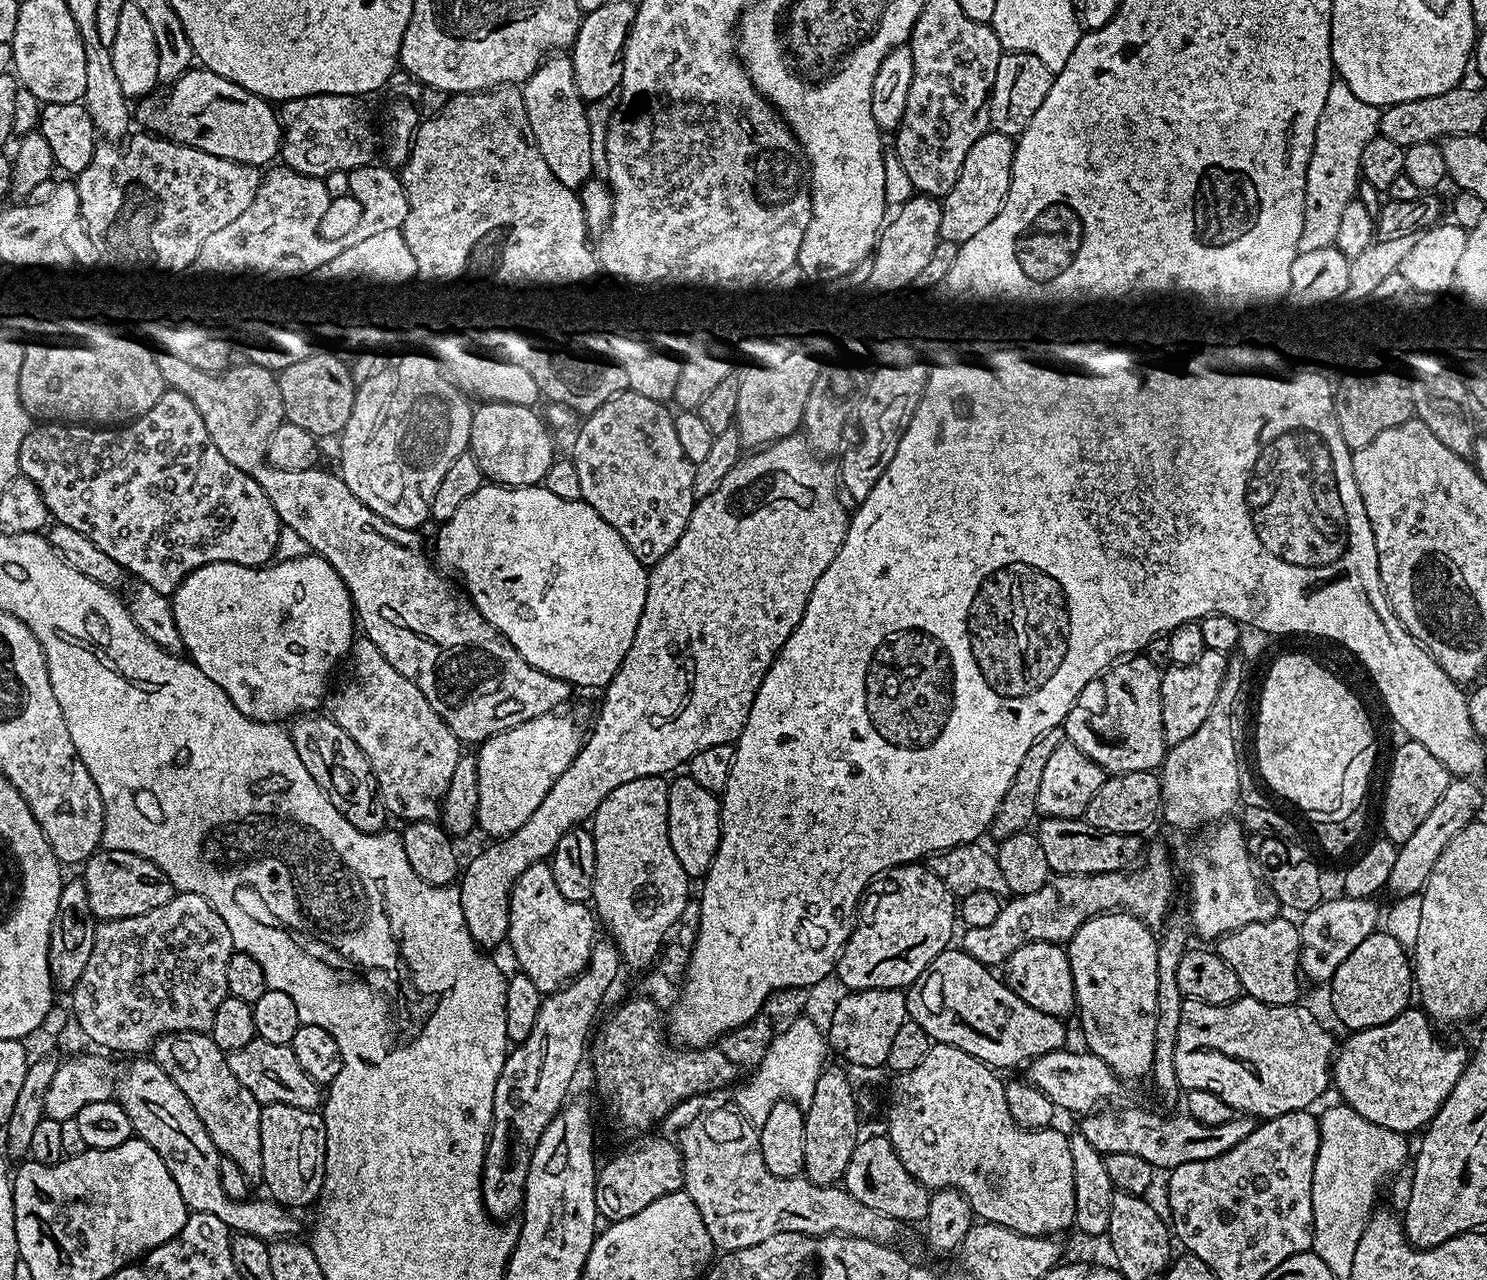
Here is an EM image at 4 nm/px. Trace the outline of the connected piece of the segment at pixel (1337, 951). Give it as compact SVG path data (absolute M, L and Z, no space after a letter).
M1340 899L1323 900L1314 910L1303 915L1299 923L1300 930L1300 970L1305 981L1327 985L1336 973L1338 966L1349 957L1358 944L1374 932L1380 924L1381 909L1376 900Z

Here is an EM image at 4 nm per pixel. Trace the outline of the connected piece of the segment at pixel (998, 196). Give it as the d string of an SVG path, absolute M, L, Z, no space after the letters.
M991 130L985 132L982 138L978 138L974 146L970 146L970 154L966 154L966 162L962 162L962 174L958 174L954 190L950 190L942 200L943 235L947 239L949 236L952 240L967 242L982 234L982 230L986 230L986 226L994 222L1010 190L1015 153L1016 145L1013 137Z

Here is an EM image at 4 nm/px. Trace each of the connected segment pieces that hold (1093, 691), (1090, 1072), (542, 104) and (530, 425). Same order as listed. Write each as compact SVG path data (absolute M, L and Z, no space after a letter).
M1133 654L1127 658L1121 658L1107 668L1105 672L1093 678L1089 684L1082 690L1082 694L1078 694L1078 698L1074 702L1074 706L1068 711L1068 716L1064 719L1062 725L1067 743L1078 746L1078 750L1082 750L1082 754L1089 756L1094 762L1098 762L1098 766L1104 768L1105 773L1115 774L1118 772L1150 772L1159 769L1164 763L1164 754L1166 745L1164 735L1162 734L1162 698L1160 697L1160 678L1162 672L1157 668L1154 662L1150 662L1150 658L1146 654Z
M1067 1047L1054 1050L1050 1054L1042 1054L1037 1060L1029 1060L1026 1065L1027 1083L1033 1084L1050 1102L1056 1105L1057 1109L1068 1112L1080 1112L1087 1114L1100 1104L1103 1100L1108 1100L1116 1091L1122 1087L1121 1081L1092 1052L1081 1050L1081 1052L1068 1052Z
M552 54L538 65L534 74L522 85L526 118L530 118L530 130L536 139L546 166L562 182L562 186L579 190L587 180L593 179L591 166L591 134L588 125L586 101L574 86L574 72L571 59L564 54Z
M489 400L473 407L468 451L478 462L485 481L503 484L505 488L530 488L543 481L546 470L550 470L552 465L554 453L552 453L552 440L548 437L548 428L540 421L536 411L535 407L527 408L497 400Z

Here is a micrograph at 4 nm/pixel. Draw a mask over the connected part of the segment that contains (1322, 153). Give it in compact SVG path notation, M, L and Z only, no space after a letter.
M1339 78L1333 79L1326 106L1314 130L1314 146L1306 170L1306 198L1304 199L1304 243L1309 249L1328 250L1338 238L1338 226L1346 206L1357 195L1362 179L1360 163L1366 142L1378 135L1378 110L1370 102L1362 102L1350 86Z

